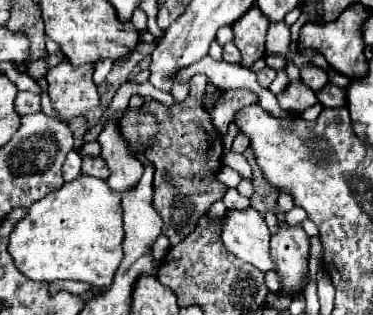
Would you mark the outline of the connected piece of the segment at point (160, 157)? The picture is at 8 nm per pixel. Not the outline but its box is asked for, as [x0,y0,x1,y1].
[144,74,228,244]

